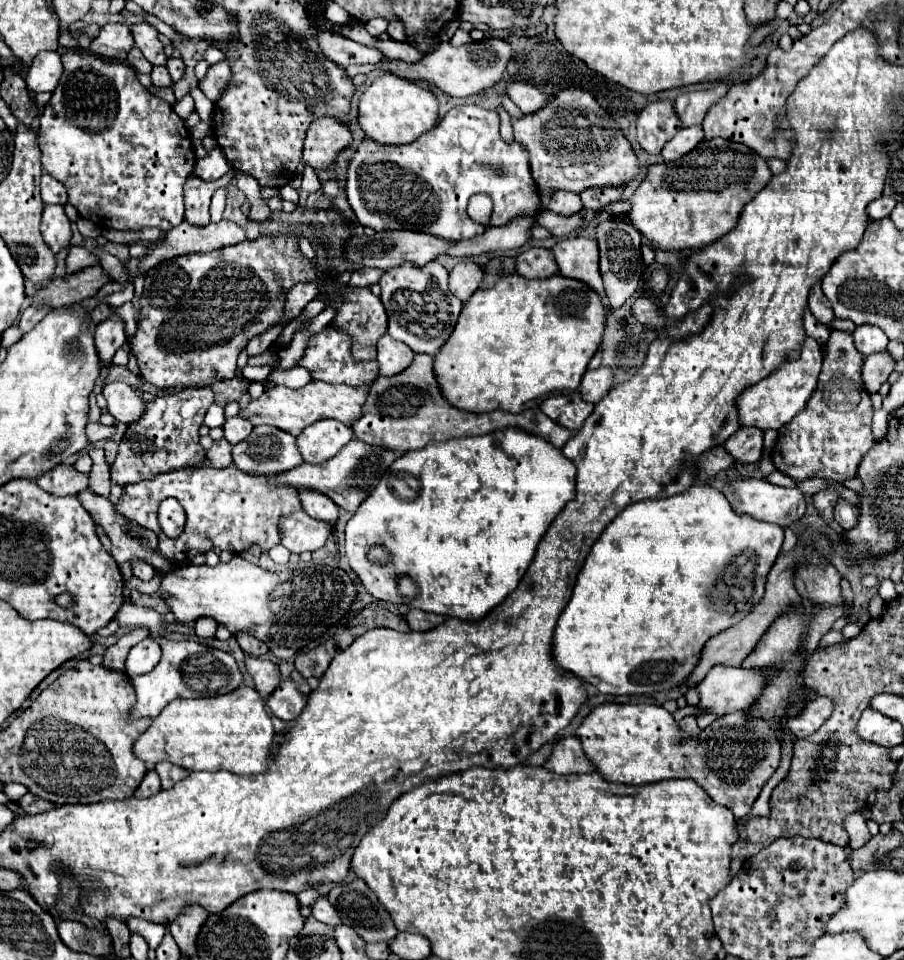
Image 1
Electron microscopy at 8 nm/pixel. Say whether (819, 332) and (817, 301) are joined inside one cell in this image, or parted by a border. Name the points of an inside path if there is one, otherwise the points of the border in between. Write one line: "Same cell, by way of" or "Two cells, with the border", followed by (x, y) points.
Two cells, with the border (808, 310), (812, 312), (817, 322), (831, 330)

